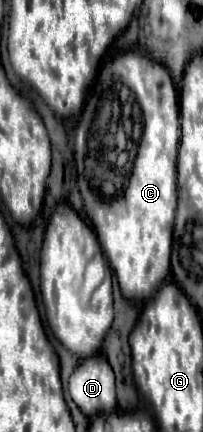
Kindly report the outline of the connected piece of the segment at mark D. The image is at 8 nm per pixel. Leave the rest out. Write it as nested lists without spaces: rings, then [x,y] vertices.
[[[104,354],[80,360],[70,376],[70,396],[86,416],[112,412],[116,408],[114,372]]]

